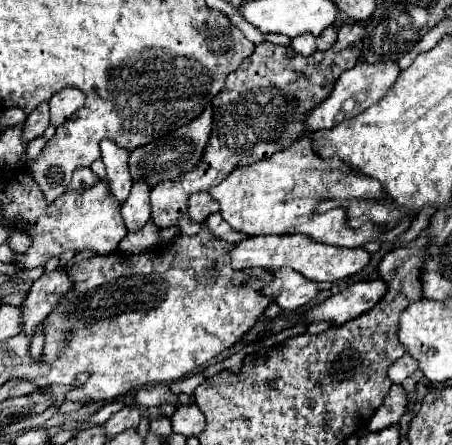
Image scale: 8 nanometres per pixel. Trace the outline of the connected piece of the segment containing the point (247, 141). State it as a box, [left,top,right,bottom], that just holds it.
[150,25,364,227]

